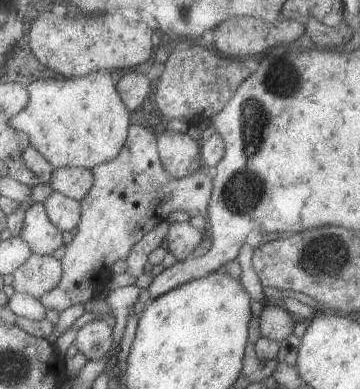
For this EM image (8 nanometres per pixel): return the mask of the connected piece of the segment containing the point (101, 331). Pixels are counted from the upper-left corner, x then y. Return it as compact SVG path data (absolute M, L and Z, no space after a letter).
M104 319L87 322L78 330L73 345L88 361L102 359L112 350L112 328Z

